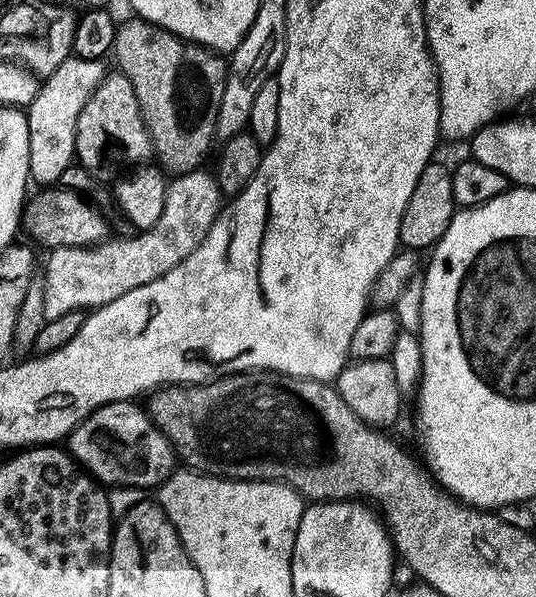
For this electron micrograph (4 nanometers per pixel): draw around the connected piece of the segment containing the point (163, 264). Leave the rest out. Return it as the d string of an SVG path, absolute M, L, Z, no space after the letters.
M198 169L168 181L169 187L164 188L165 204L159 213L159 221L155 221L153 227L133 233L137 235L131 236L130 239L110 238L90 247L55 247L48 252L49 264L45 267L45 279L43 278L43 309L46 320L63 317L63 313L80 309L96 309L115 301L115 297L123 297L123 293L139 289L139 285L147 285L163 277L163 273L175 269L175 265L179 265L204 241L205 234L217 220L217 212L223 206L223 196L216 178L210 172L208 175L205 169Z

